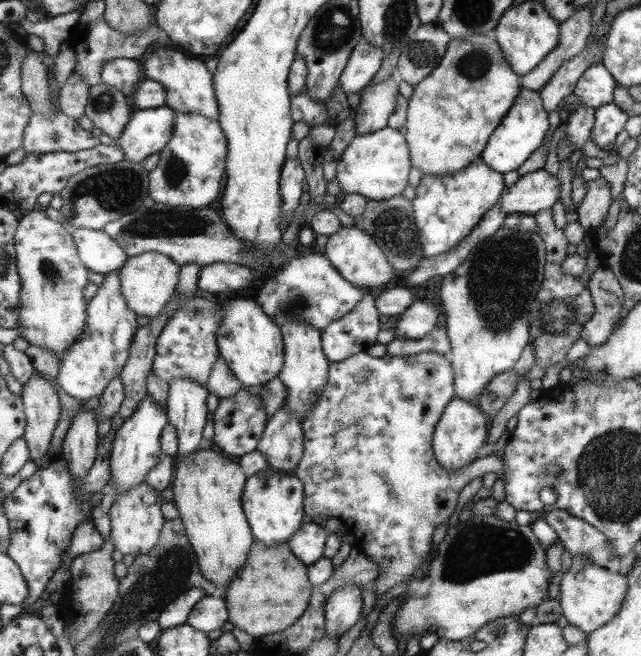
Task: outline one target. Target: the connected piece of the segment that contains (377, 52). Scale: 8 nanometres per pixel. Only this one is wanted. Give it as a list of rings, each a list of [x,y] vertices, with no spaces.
[[[362,40],[348,57],[347,65],[339,78],[342,92],[349,96],[361,92],[370,84],[380,68],[384,56],[381,49]]]

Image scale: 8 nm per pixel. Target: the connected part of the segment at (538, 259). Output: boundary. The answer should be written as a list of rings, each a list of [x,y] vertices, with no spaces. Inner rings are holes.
[[[500,227],[496,234],[480,240],[464,263],[441,281],[440,302],[444,308],[445,331],[451,344],[450,355],[456,370],[455,388],[461,399],[476,404],[479,394],[496,376],[513,370],[521,352],[529,343],[528,310],[543,284],[546,254],[546,246],[537,232]]]

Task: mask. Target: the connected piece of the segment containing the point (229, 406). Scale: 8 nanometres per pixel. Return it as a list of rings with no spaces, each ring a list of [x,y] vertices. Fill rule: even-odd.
[[[240,390],[230,398],[220,399],[213,419],[215,433],[211,441],[224,454],[242,457],[258,449],[264,429],[267,426],[267,420],[267,413],[260,397]]]

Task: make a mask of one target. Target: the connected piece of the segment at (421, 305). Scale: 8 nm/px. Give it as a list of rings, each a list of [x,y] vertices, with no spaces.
[[[430,300],[415,301],[396,324],[395,338],[420,340],[426,338],[438,326],[438,310]]]

